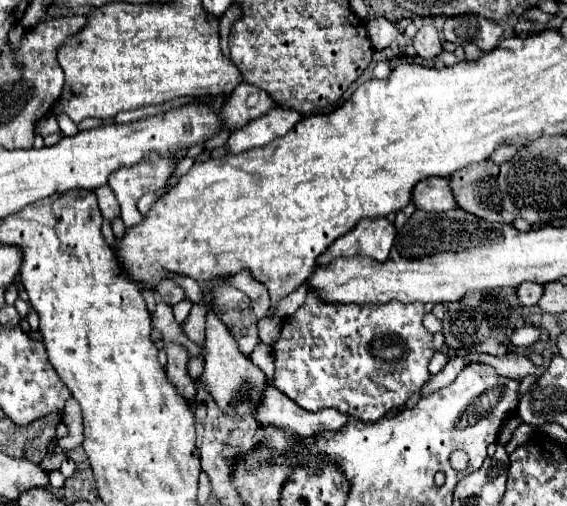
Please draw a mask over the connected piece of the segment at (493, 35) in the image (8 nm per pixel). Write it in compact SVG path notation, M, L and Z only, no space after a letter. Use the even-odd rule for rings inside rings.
M456 16L454 20L448 20L448 28L444 38L454 42L456 46L476 44L484 54L492 52L494 46L498 46L498 40L502 36L502 28L486 18L470 18L470 16Z

